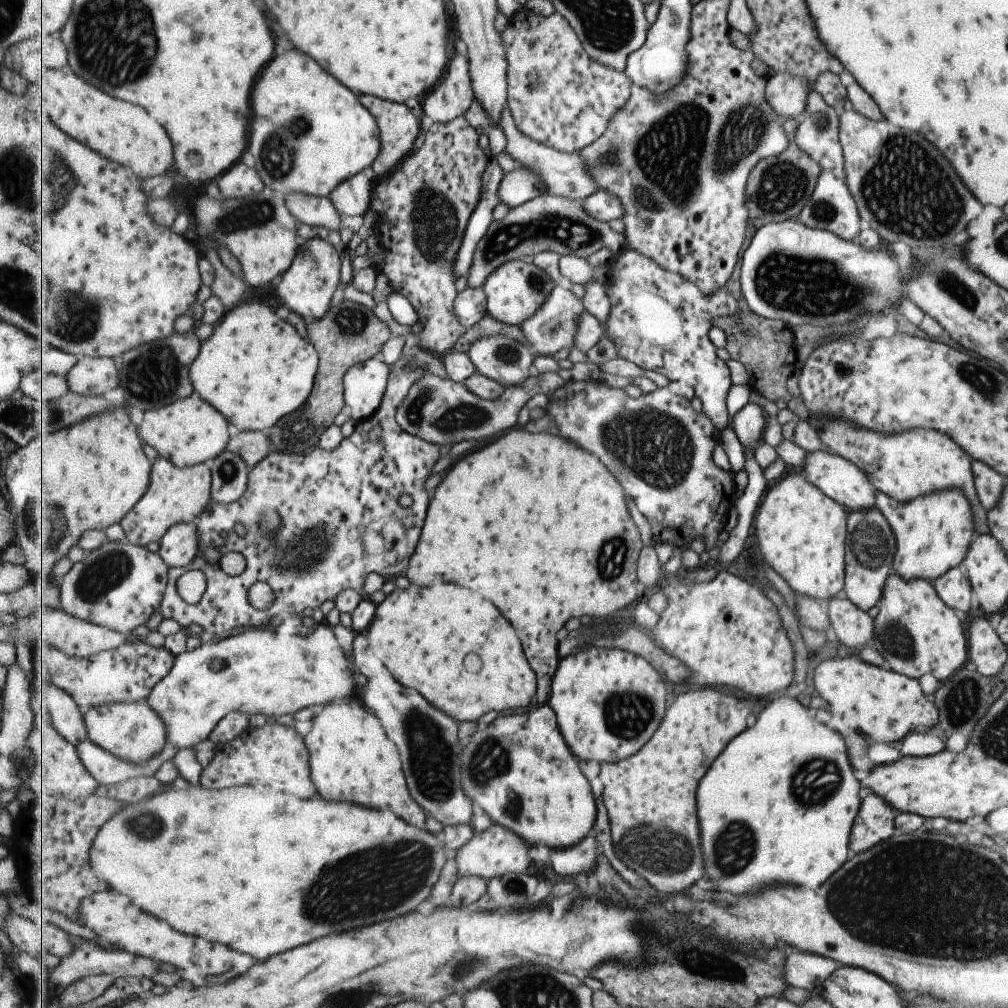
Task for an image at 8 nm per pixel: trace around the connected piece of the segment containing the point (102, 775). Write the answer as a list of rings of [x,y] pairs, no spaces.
[[[85,737],[76,747],[83,764],[100,784],[119,784],[137,776],[153,776],[163,762],[174,759],[181,750],[169,742],[166,749],[146,765],[134,765],[117,758],[111,751],[101,748],[89,737]]]

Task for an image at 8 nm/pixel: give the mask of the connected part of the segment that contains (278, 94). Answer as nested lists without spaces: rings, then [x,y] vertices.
[[[291,50],[291,52],[285,52],[283,56],[277,56],[265,68],[263,76],[259,78],[259,84],[255,86],[255,96],[251,96],[251,104],[255,108],[255,116],[253,116],[253,122],[251,122],[251,144],[249,144],[249,152],[255,156],[257,170],[261,172],[263,183],[266,187],[285,196],[293,194],[293,192],[299,192],[299,194],[330,197],[335,192],[335,188],[339,188],[339,184],[346,183],[353,176],[359,175],[359,172],[370,172],[375,160],[381,154],[382,129],[377,126],[377,122],[373,120],[373,116],[369,114],[369,110],[359,102],[359,98],[345,84],[341,84],[337,78],[333,78],[329,72],[325,72],[317,62],[313,62],[311,56],[307,56],[307,54],[299,52],[299,50]]]

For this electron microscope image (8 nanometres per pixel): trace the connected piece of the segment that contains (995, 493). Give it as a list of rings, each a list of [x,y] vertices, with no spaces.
[[[971,461],[971,474],[973,474],[973,485],[975,486],[975,494],[979,498],[979,504],[985,510],[993,508],[1001,496],[1005,479],[979,461]]]

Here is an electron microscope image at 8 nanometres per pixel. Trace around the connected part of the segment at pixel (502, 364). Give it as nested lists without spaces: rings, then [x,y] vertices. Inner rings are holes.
[[[509,336],[481,338],[471,346],[468,356],[478,373],[499,382],[506,390],[520,386],[534,373],[535,353]]]

